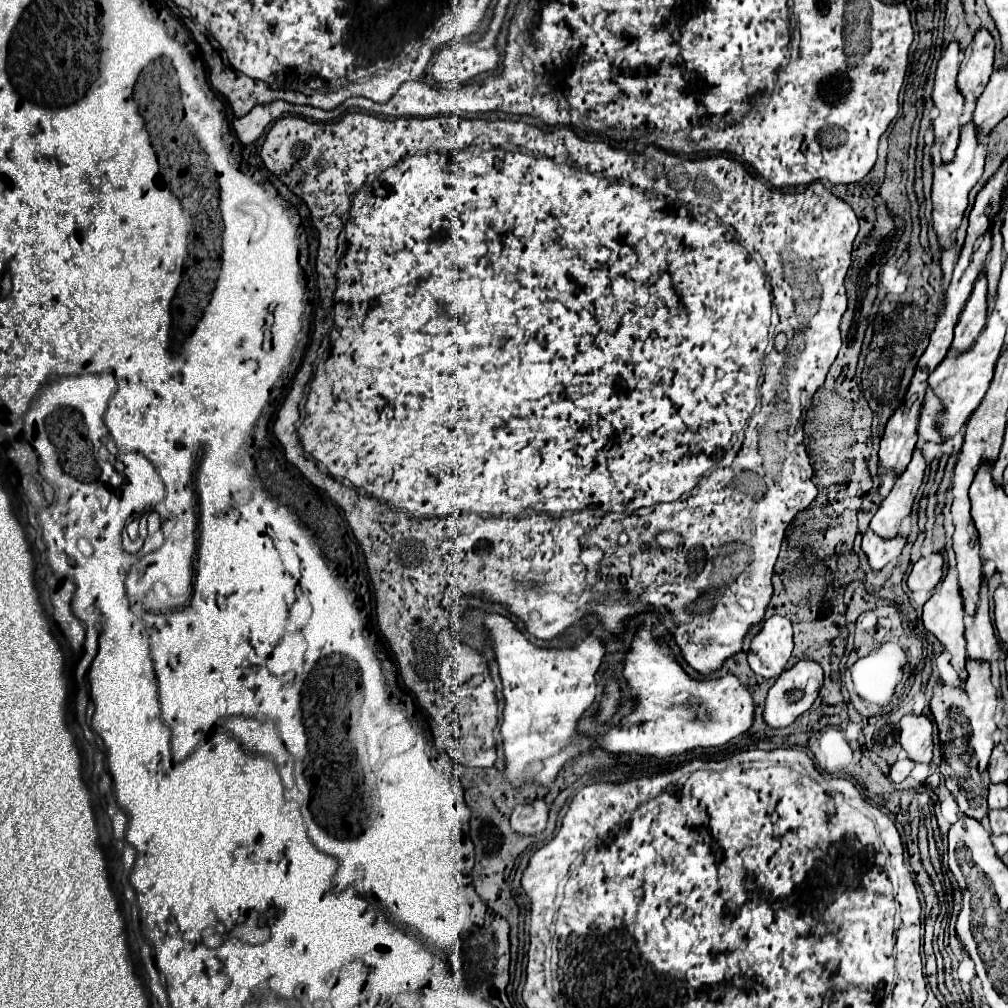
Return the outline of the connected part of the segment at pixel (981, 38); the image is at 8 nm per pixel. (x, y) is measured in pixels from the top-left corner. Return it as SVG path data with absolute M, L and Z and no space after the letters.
M978 30L970 46L964 50L964 60L958 74L960 92L980 96L994 70L994 48L996 42L988 30Z

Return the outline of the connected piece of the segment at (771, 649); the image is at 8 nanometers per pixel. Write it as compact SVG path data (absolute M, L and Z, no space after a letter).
M772 616L762 622L760 634L752 638L748 664L750 668L764 676L776 680L792 656L792 624L782 616Z

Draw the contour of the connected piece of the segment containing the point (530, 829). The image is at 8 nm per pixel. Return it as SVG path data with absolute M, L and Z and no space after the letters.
M544 800L518 804L510 816L512 828L526 836L540 834L546 828L546 820L548 820L548 804Z

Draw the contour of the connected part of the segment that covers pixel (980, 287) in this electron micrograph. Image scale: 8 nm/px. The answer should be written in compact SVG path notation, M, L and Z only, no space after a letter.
M984 272L978 276L972 296L966 302L960 320L956 324L954 330L954 342L952 348L958 352L964 352L972 346L972 342L976 340L976 336L982 332L986 320L988 320L988 312L990 312L990 304L988 304L988 280L984 276Z

